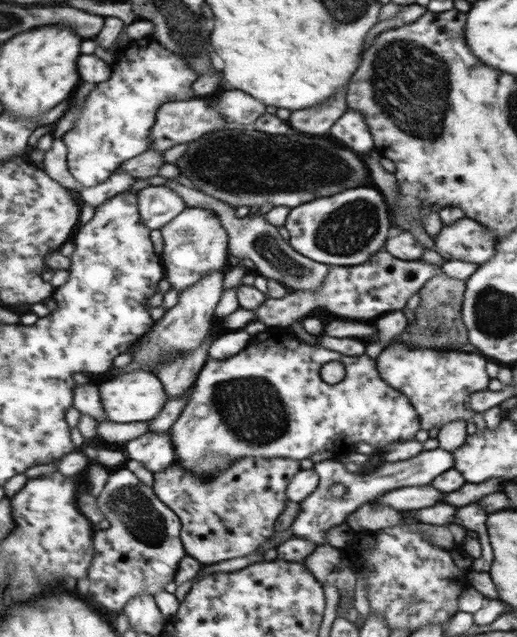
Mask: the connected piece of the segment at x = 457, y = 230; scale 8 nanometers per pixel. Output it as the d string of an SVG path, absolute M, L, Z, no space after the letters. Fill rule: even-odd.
M467 217L455 221L453 225L445 225L437 237L433 237L435 251L447 260L471 261L478 266L483 265L497 253L495 241L497 237L485 230L485 226Z

